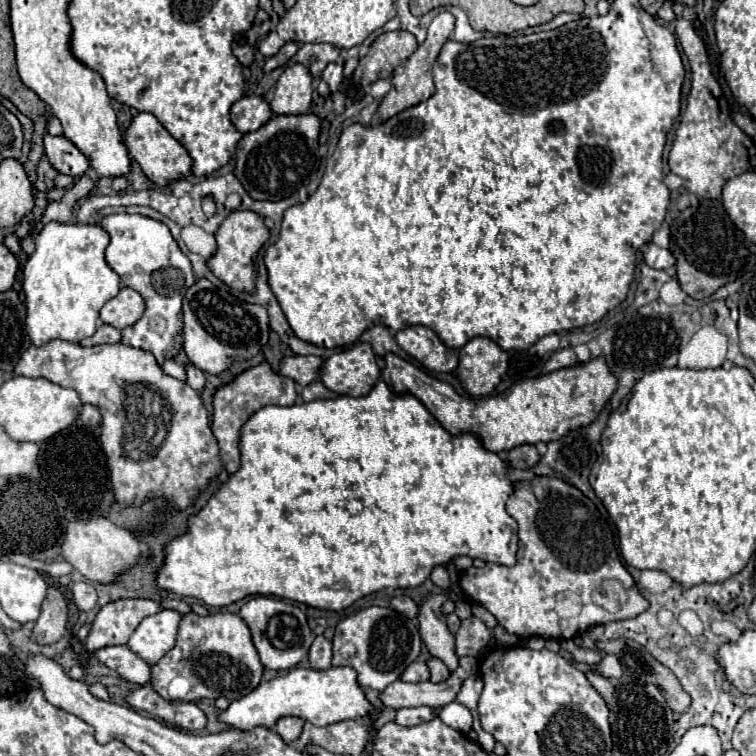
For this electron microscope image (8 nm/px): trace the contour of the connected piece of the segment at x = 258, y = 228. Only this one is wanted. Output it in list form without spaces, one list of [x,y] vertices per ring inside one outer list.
[[[235,210],[231,212],[215,232],[217,238],[217,250],[215,254],[207,260],[209,270],[223,280],[229,288],[243,290],[243,292],[253,292],[255,284],[255,258],[259,248],[267,242],[269,230],[263,224],[263,218],[251,210]]]

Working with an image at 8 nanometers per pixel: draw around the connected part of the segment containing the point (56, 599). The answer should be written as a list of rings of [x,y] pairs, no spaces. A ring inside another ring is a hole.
[[[49,588],[41,608],[41,616],[35,622],[31,638],[37,644],[57,642],[67,630],[67,614],[69,610],[67,610],[67,602],[63,594],[57,588]]]

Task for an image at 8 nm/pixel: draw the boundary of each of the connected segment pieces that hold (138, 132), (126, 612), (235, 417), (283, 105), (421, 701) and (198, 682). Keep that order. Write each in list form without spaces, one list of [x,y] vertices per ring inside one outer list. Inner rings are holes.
[[[139,112],[129,128],[123,132],[123,142],[127,146],[129,156],[141,166],[145,176],[159,186],[165,186],[171,180],[179,180],[191,174],[191,156],[187,150],[159,124],[159,120],[151,112]]]
[[[115,600],[105,604],[93,620],[85,650],[95,652],[105,646],[127,644],[141,620],[159,610],[159,602],[153,600]]]
[[[267,362],[243,372],[237,376],[235,382],[221,386],[213,398],[213,434],[219,442],[221,448],[221,460],[225,464],[225,470],[229,476],[233,476],[239,466],[241,466],[241,450],[239,450],[239,440],[241,440],[241,428],[245,422],[263,406],[277,404],[277,406],[293,406],[297,400],[297,388],[291,378],[285,378],[281,374],[275,374]]]
[[[295,64],[283,70],[279,80],[265,94],[275,114],[303,114],[311,106],[311,72],[303,64]]]
[[[460,657],[459,668],[451,672],[451,676],[445,682],[435,684],[427,680],[427,682],[409,684],[397,680],[387,686],[387,690],[381,694],[381,700],[385,706],[391,706],[395,710],[411,708],[411,706],[443,708],[455,700],[455,696],[461,690],[461,683],[478,670],[478,662],[474,657]]]
[[[193,612],[185,614],[179,624],[175,646],[157,664],[151,664],[151,684],[165,700],[171,700],[169,684],[173,678],[183,676],[189,680],[191,688],[183,698],[185,702],[197,702],[203,698],[215,700],[221,696],[229,702],[241,700],[259,686],[261,674],[263,664],[251,642],[249,628],[231,612],[215,612],[205,618]]]

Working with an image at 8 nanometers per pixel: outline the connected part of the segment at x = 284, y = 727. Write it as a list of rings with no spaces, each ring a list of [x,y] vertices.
[[[285,716],[285,718],[281,718],[277,724],[275,724],[275,730],[277,730],[277,734],[289,744],[289,742],[293,742],[293,740],[297,740],[299,738],[299,734],[301,734],[301,730],[303,730],[303,720],[301,718],[295,718],[295,716]]]

